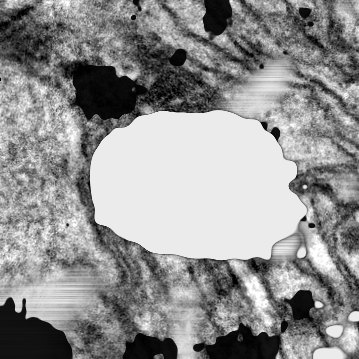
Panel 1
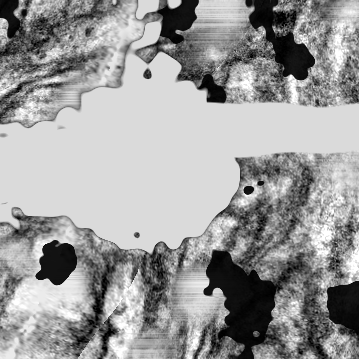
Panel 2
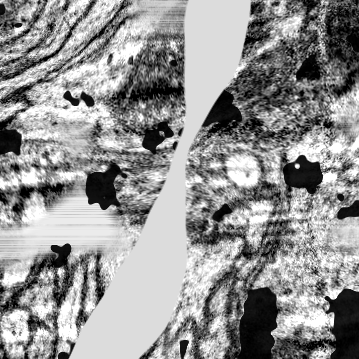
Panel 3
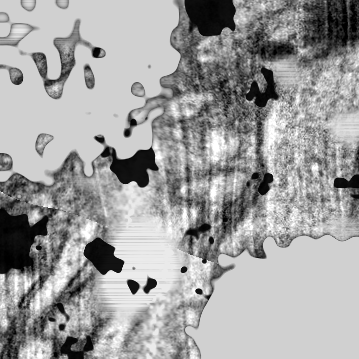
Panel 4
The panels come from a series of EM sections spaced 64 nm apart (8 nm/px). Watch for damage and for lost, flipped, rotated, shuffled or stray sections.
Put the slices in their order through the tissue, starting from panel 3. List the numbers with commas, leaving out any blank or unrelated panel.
3, 4, 1, 2

